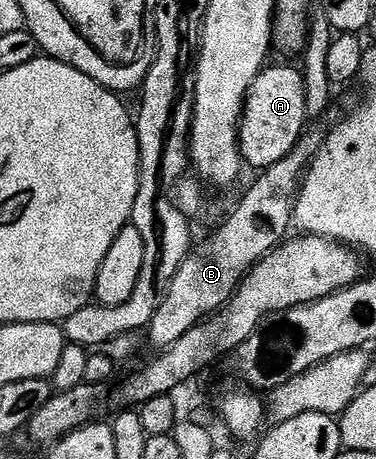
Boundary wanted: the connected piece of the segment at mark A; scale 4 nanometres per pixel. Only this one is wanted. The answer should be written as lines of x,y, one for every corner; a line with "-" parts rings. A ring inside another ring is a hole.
265,66
254,77
244,98
244,113
240,117
240,157
245,164
263,169
282,161
299,141
309,122
306,107
306,85
301,68

